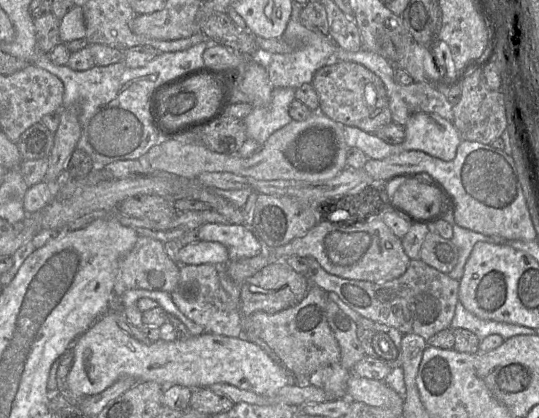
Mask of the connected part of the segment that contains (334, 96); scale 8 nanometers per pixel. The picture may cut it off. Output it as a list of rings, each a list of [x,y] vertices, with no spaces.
[[[334,59],[315,72],[311,84],[319,98],[318,110],[340,124],[375,133],[380,127],[392,122],[383,82],[359,63]]]

